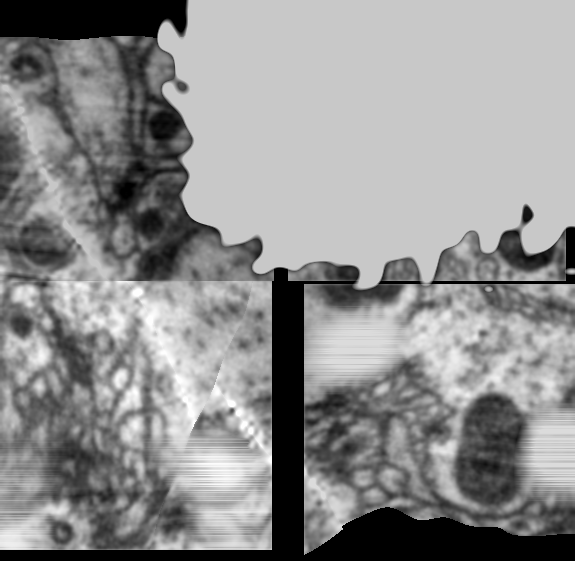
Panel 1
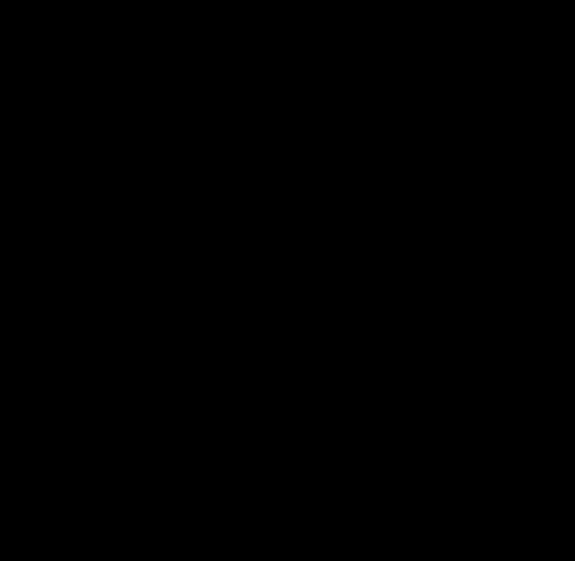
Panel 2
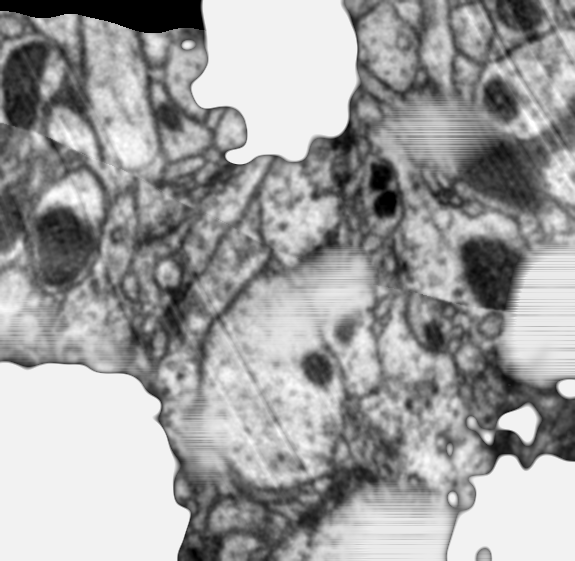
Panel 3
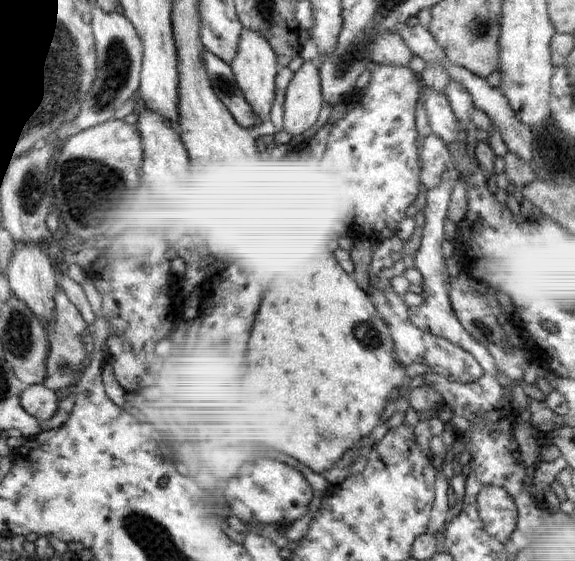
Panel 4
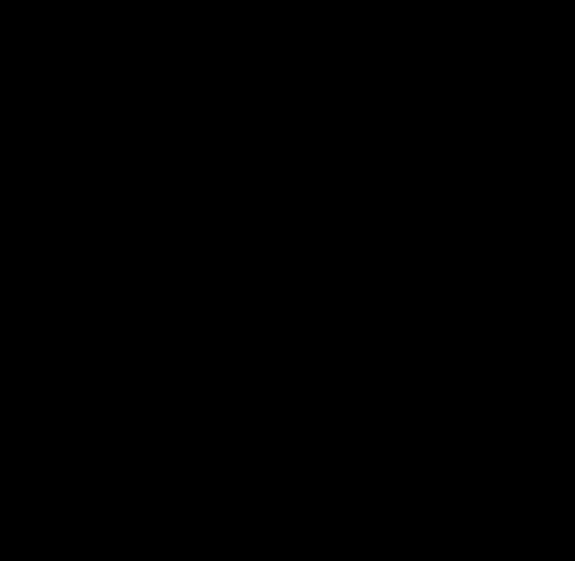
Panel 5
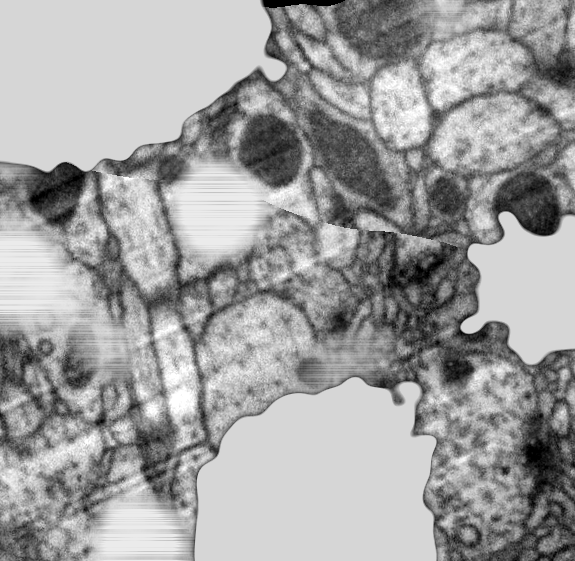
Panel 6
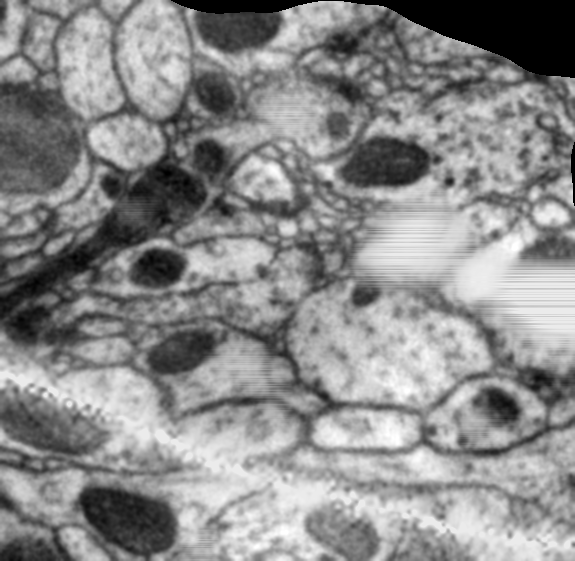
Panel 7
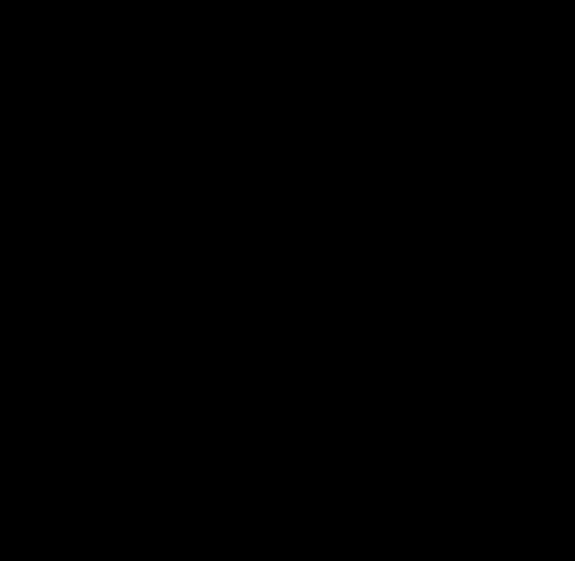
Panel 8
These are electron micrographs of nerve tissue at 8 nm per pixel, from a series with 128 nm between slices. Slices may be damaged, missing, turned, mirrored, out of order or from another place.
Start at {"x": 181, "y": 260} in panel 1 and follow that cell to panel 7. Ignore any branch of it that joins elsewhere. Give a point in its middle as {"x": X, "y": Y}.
{"x": 353, "y": 337}

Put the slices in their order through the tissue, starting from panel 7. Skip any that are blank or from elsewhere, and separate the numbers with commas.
7, 6, 4, 3, 1

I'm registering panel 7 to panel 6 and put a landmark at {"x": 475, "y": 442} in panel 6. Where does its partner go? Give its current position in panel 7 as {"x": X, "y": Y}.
{"x": 457, "y": 142}

